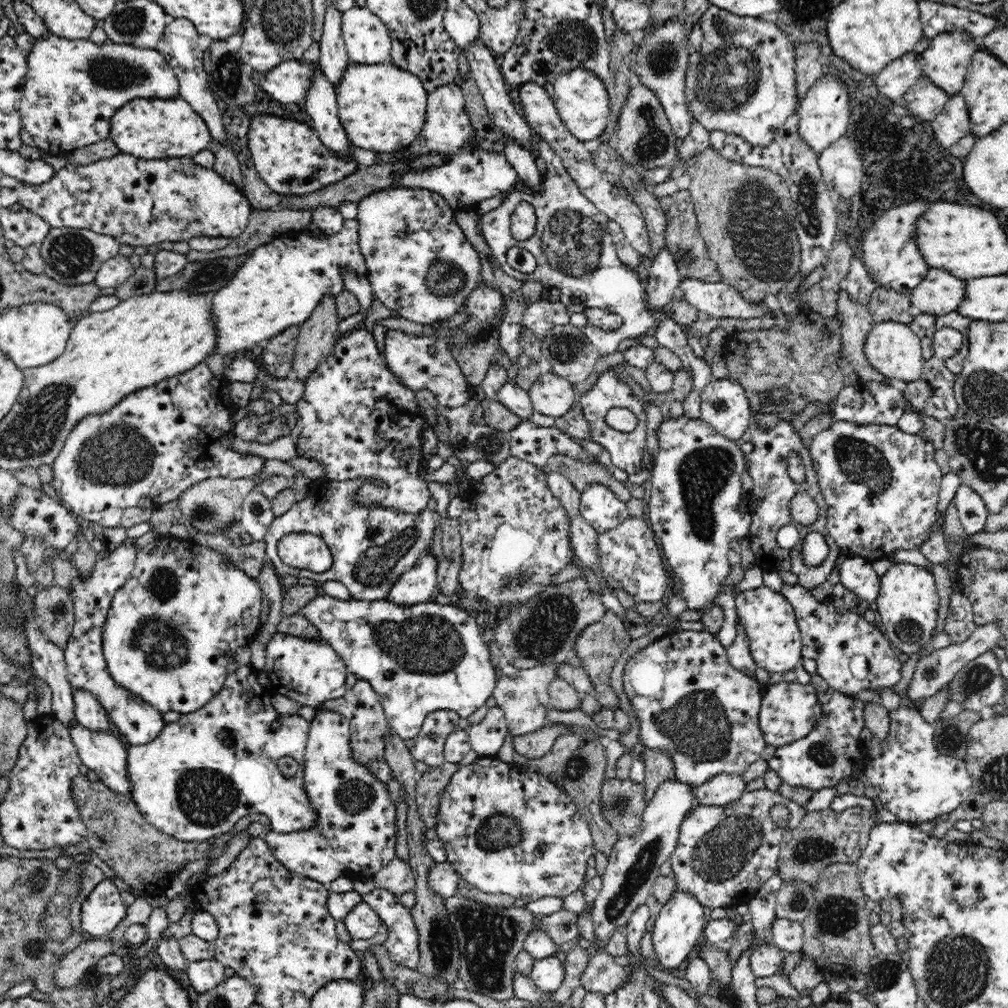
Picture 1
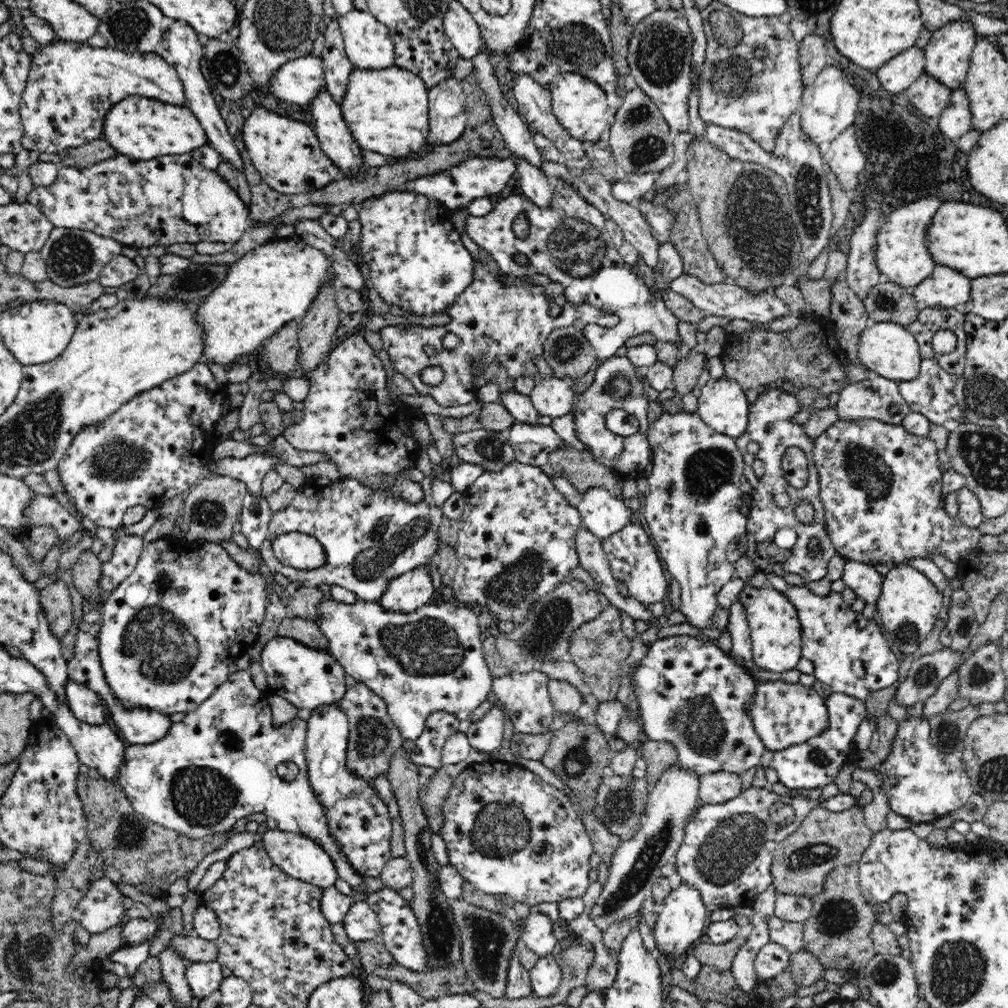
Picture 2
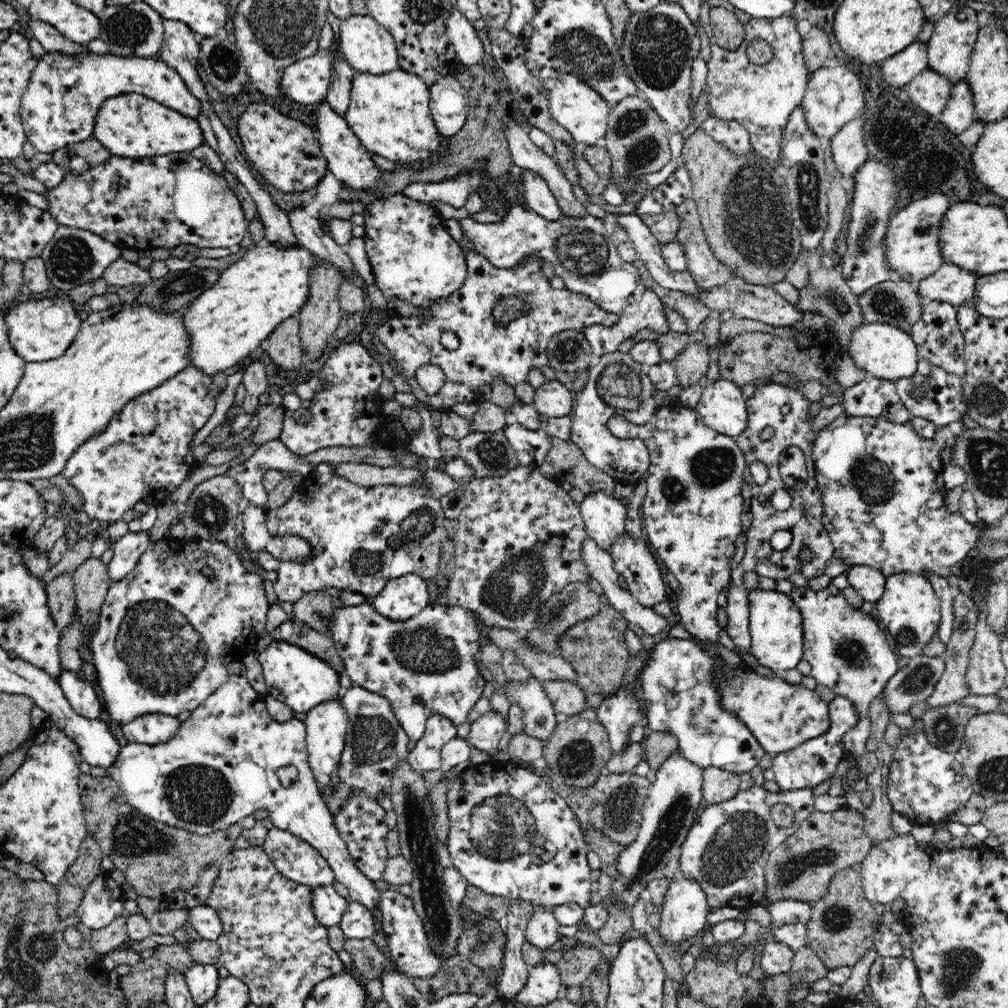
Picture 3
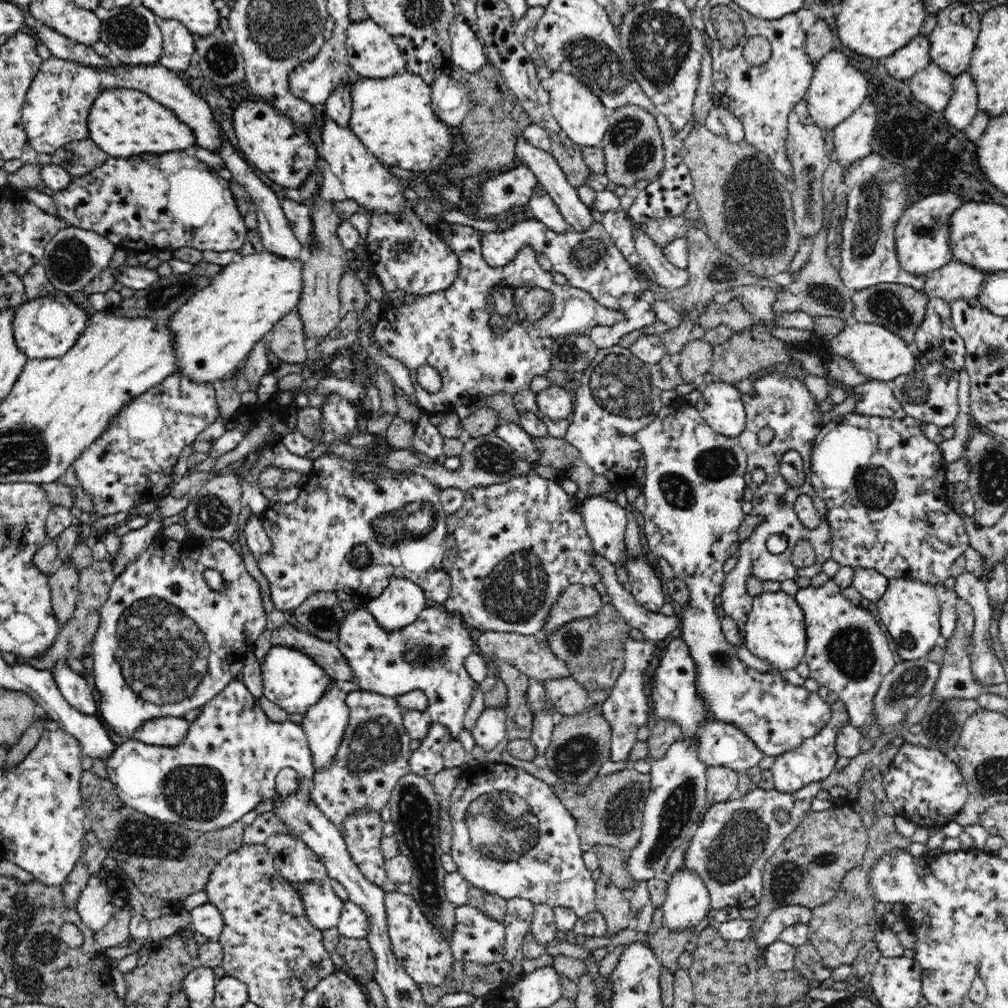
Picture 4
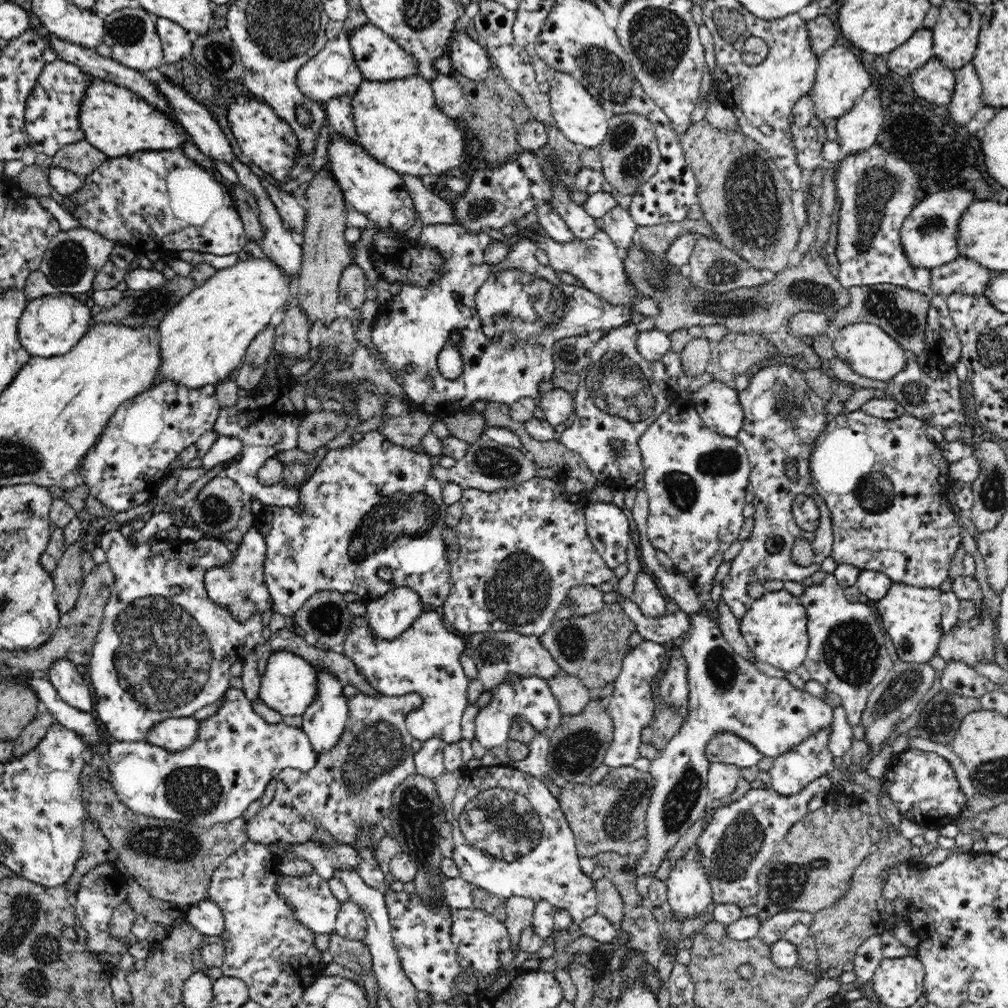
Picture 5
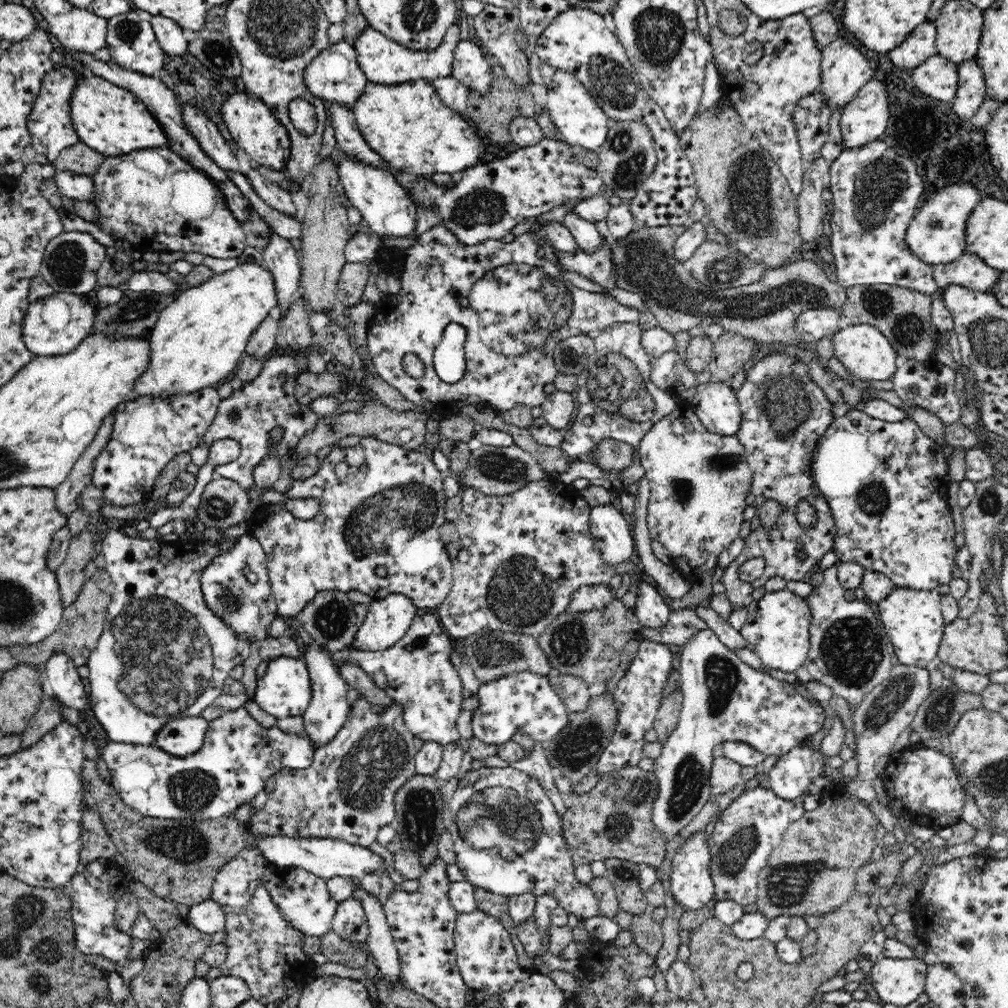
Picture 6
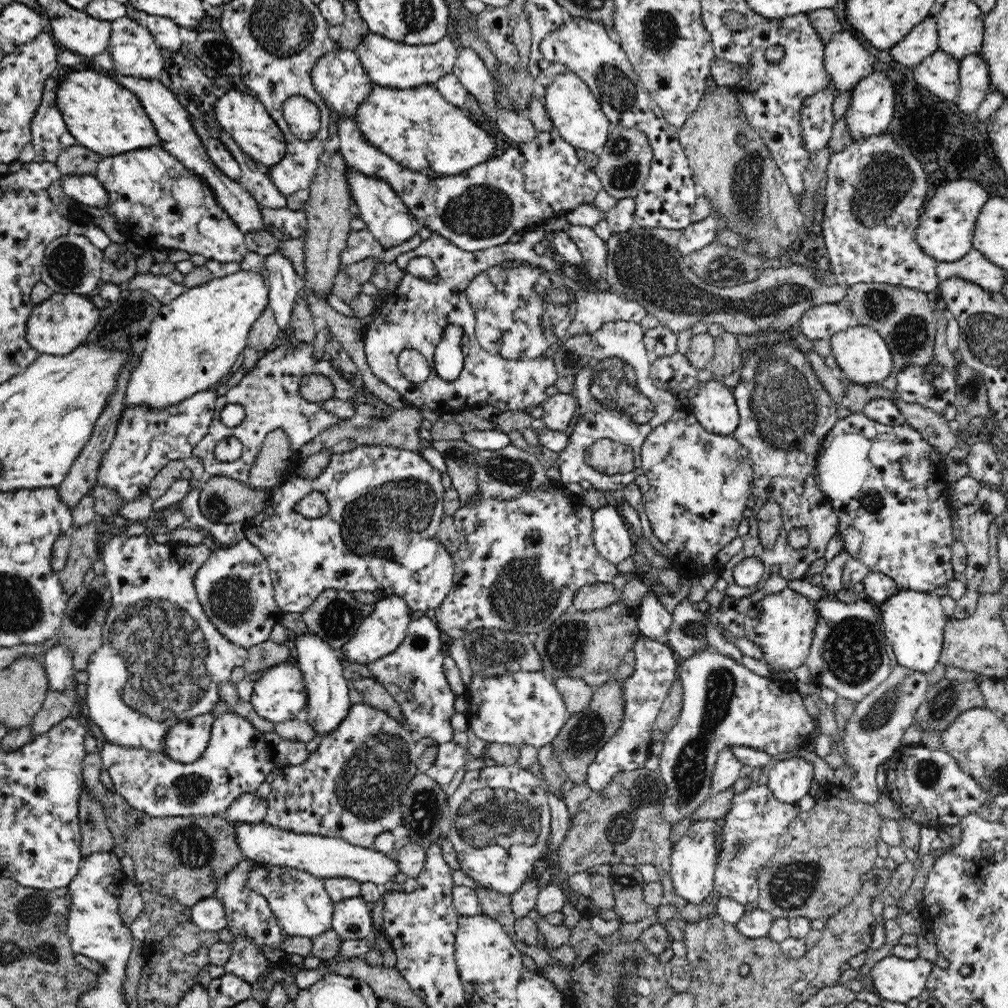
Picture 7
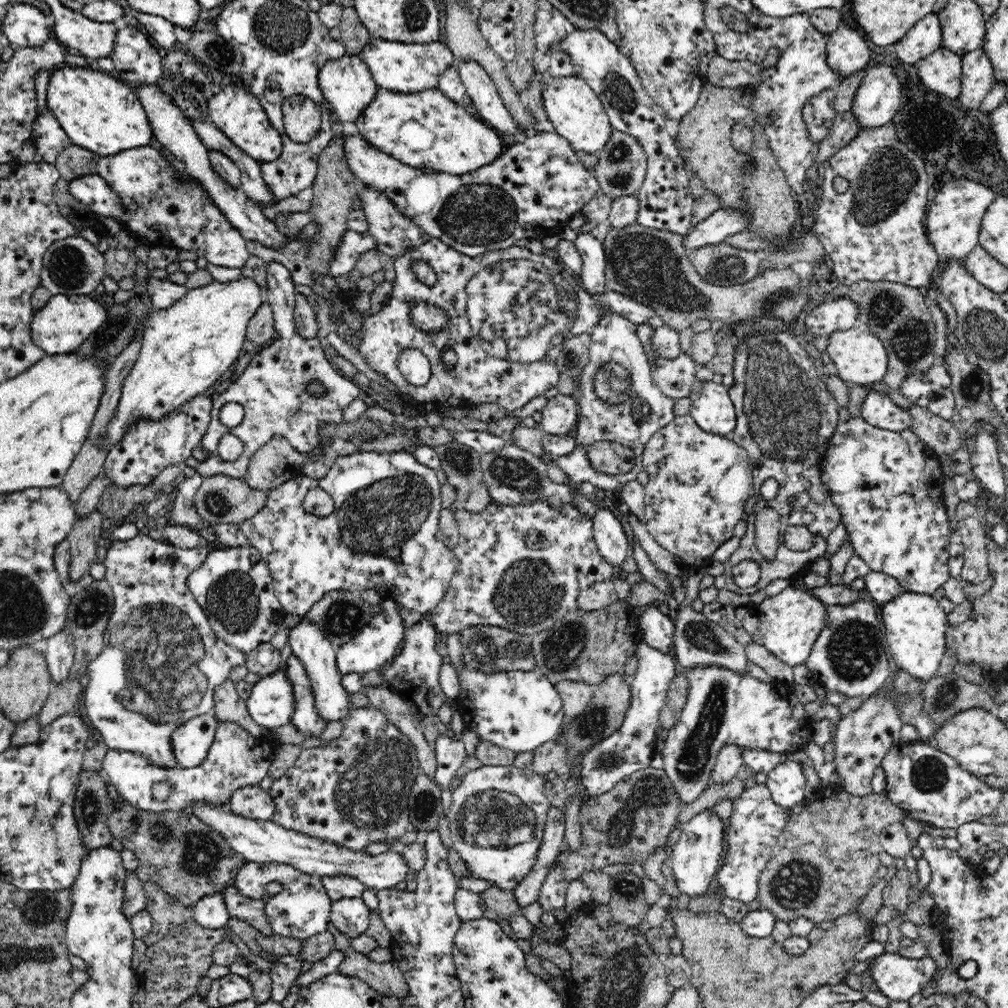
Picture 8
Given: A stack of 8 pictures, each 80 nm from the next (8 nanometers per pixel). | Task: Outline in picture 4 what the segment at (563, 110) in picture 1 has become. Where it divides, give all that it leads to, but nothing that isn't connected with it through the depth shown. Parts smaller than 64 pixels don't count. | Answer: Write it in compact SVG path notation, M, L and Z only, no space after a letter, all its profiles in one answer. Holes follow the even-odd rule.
M562 71L551 74L552 87L549 93L549 107L552 116L568 138L583 147L600 146L604 135L609 130L608 110L604 103L575 76Z

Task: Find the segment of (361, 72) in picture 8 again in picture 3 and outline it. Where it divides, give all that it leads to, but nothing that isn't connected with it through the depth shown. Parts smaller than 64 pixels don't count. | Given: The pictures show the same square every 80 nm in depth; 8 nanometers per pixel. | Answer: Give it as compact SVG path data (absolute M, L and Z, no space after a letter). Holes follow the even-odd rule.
M328 11L327 22L329 22L333 28L333 43L327 48L320 50L318 54L314 54L314 56L293 62L289 67L286 67L283 72L281 82L283 94L297 104L307 105L323 103L327 98L327 90L329 89L330 81L333 78L335 64L340 59L344 59L342 53L342 34L340 34L342 20L332 14L332 12Z

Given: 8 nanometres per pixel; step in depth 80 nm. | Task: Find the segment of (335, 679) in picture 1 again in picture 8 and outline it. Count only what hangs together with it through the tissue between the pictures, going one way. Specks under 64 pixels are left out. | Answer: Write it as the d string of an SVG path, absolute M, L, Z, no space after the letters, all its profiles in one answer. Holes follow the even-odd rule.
M282 668L253 684L245 703L257 725L272 730L289 724L294 712L294 695Z

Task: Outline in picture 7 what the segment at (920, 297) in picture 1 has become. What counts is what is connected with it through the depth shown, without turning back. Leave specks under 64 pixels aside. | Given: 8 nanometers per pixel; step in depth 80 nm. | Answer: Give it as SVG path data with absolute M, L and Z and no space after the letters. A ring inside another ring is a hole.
M974 248L956 262L938 261L936 270L939 280L963 278L990 292L1001 292L1006 284L1006 270Z

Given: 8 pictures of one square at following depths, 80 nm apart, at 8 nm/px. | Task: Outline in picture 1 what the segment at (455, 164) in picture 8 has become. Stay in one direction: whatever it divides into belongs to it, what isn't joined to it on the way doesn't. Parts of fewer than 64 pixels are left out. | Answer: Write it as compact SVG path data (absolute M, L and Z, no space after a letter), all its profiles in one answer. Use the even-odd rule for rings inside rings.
M351 64L335 90L339 119L353 146L379 154L405 150L417 141L426 122L427 90L410 71L388 64Z

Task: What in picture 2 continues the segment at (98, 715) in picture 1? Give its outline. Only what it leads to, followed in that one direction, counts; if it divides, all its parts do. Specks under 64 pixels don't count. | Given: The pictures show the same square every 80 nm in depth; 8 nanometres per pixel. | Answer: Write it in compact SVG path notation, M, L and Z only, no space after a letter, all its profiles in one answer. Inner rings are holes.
M71 678L66 682L64 694L70 710L78 720L83 720L88 724L104 724L106 714L104 713L104 700L97 692L88 688L84 684L78 684Z

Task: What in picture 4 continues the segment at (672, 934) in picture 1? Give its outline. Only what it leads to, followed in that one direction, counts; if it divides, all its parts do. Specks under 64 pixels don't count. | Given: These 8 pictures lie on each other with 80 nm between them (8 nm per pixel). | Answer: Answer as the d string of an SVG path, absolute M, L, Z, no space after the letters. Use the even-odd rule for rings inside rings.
M682 867L667 879L666 899L660 908L670 931L700 928L709 921L710 892L692 868Z

